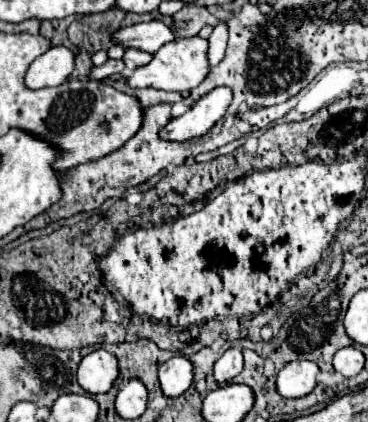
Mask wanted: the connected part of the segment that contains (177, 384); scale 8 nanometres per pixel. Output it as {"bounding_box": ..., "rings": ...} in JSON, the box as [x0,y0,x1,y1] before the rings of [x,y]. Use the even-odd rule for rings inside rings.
{"bounding_box":[158,355,192,397],"rings":[[[174,355],[158,369],[166,397],[180,397],[192,385],[192,363],[184,355]]]}

